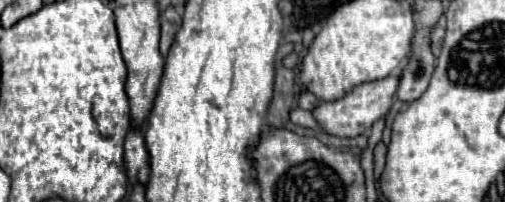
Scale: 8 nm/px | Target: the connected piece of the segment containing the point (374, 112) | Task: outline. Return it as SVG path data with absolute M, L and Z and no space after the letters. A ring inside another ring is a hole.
M386 77L386 79L380 79L380 81L362 83L362 85L354 87L346 97L338 99L338 101L318 105L314 109L314 117L322 125L322 129L330 135L358 137L358 135L370 131L374 121L388 117L390 107L392 107L392 99L396 95L396 89L398 89L398 77Z

